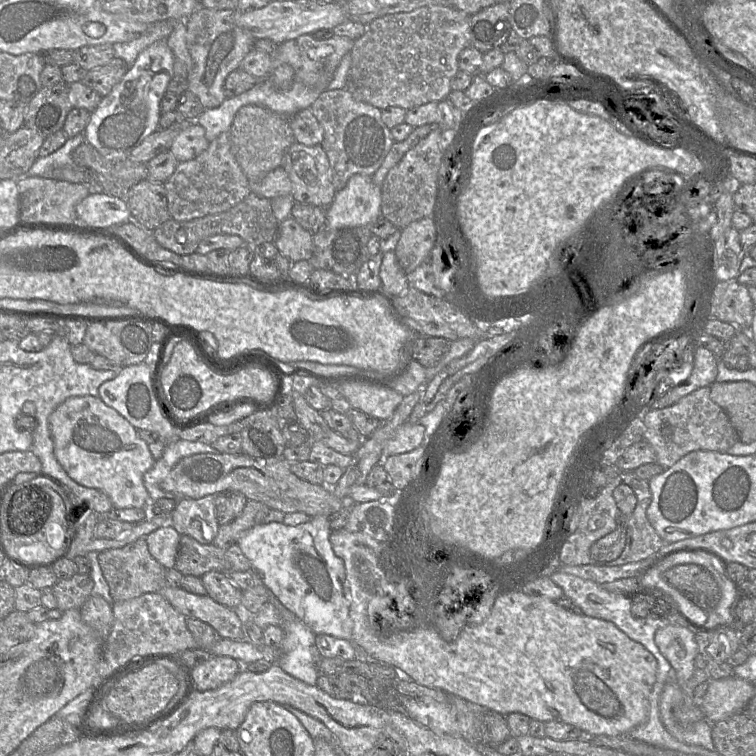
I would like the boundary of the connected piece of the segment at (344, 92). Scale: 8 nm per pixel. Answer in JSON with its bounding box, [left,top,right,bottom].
[310,88,395,192]

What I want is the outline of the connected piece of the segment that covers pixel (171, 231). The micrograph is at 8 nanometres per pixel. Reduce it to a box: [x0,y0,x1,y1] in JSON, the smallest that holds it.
[152,192,279,256]

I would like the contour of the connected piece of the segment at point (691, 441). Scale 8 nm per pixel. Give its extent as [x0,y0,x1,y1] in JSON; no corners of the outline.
[642,386,739,469]

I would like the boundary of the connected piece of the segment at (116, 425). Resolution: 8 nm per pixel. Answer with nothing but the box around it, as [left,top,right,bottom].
[49,397,155,515]

